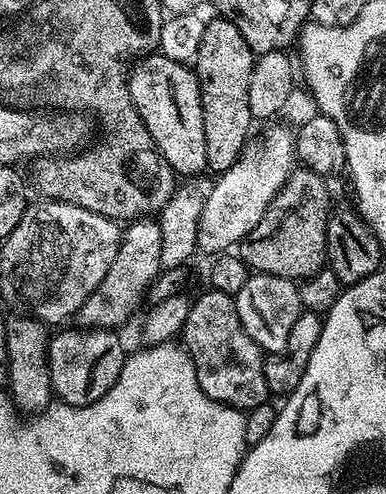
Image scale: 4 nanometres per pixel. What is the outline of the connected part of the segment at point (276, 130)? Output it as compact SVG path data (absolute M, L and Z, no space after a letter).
M278 123L265 125L262 132L251 135L240 158L228 170L219 173L214 186L212 184L209 187L197 231L198 248L201 251L222 254L240 244L256 223L260 222L272 198L296 170L298 159L295 131Z

